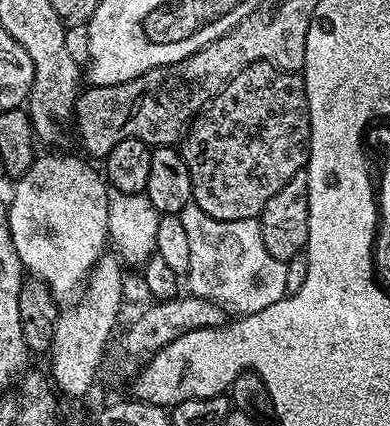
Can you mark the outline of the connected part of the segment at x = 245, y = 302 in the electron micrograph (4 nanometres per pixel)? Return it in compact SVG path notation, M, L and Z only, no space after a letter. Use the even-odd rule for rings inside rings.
M189 204L178 214L181 223L185 223L185 231L189 234L189 251L191 262L185 274L185 285L189 288L190 296L200 297L206 301L217 303L224 310L232 309L235 315L246 315L265 311L273 303L283 300L288 296L287 289L287 268L284 262L273 259L263 242L261 227L256 218L237 219L236 221L218 221L205 211L201 211L195 204Z

